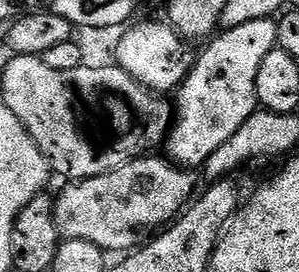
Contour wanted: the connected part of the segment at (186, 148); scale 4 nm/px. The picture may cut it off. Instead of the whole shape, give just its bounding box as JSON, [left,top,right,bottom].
[164,18,277,168]

